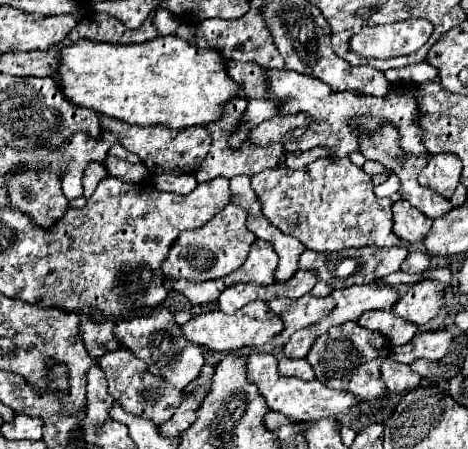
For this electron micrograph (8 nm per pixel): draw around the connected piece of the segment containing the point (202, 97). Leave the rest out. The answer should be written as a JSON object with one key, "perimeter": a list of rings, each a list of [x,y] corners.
{"perimeter":[[[157,36],[141,44],[107,44],[77,40],[61,48],[61,66],[55,82],[67,100],[129,124],[163,124],[167,128],[207,126],[221,116],[225,100],[239,88],[227,76],[227,60],[197,48],[177,36]]]}

